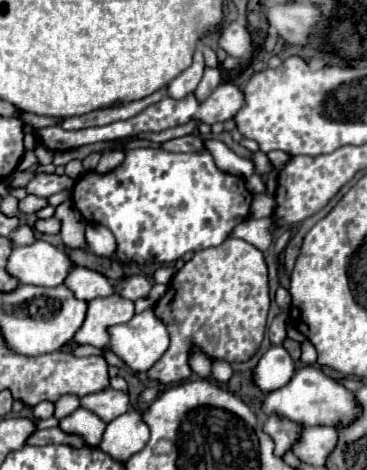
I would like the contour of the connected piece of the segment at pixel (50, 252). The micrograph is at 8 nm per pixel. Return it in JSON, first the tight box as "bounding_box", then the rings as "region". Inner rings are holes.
{"bounding_box":[7,240,73,286],"region":[[[37,240],[31,246],[13,248],[7,270],[23,284],[59,286],[71,272],[73,262],[63,248]]]}

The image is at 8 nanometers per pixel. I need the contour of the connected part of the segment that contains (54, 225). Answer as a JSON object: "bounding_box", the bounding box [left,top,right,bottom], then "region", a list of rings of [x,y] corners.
{"bounding_box":[35,218,61,234],"region":[[[45,218],[45,220],[37,220],[37,224],[35,224],[35,228],[39,230],[39,232],[47,232],[47,234],[55,234],[55,232],[59,232],[59,228],[61,228],[61,224],[59,224],[59,220],[57,218]]]}

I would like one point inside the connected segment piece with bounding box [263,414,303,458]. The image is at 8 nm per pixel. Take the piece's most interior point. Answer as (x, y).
(286, 433)

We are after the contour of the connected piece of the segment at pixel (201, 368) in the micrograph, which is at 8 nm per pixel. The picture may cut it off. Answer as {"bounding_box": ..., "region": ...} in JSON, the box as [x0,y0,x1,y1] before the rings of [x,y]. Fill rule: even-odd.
{"bounding_box":[193,356,211,378],"region":[[[205,356],[199,358],[199,360],[195,360],[193,372],[195,372],[197,376],[201,376],[201,378],[209,378],[209,376],[211,376],[211,360],[205,358]]]}

